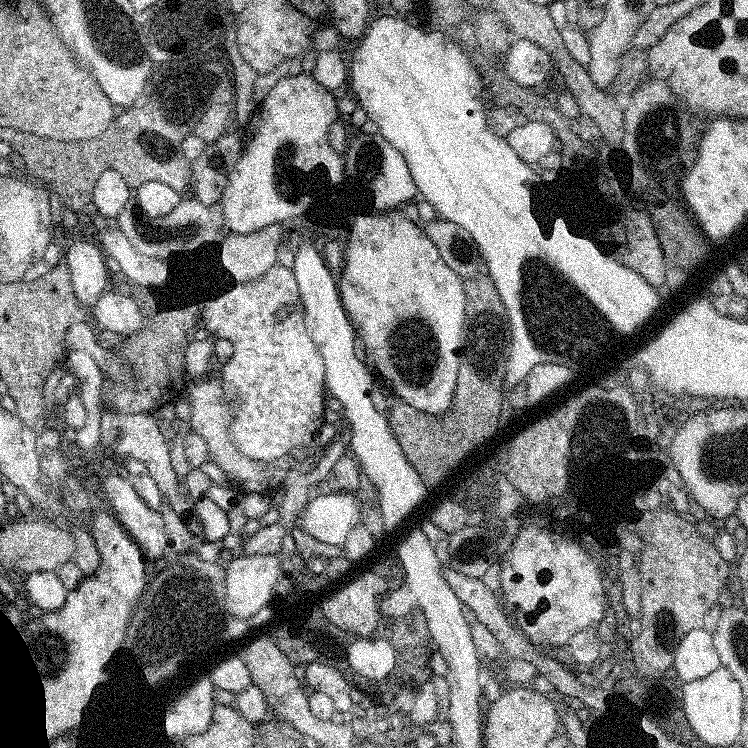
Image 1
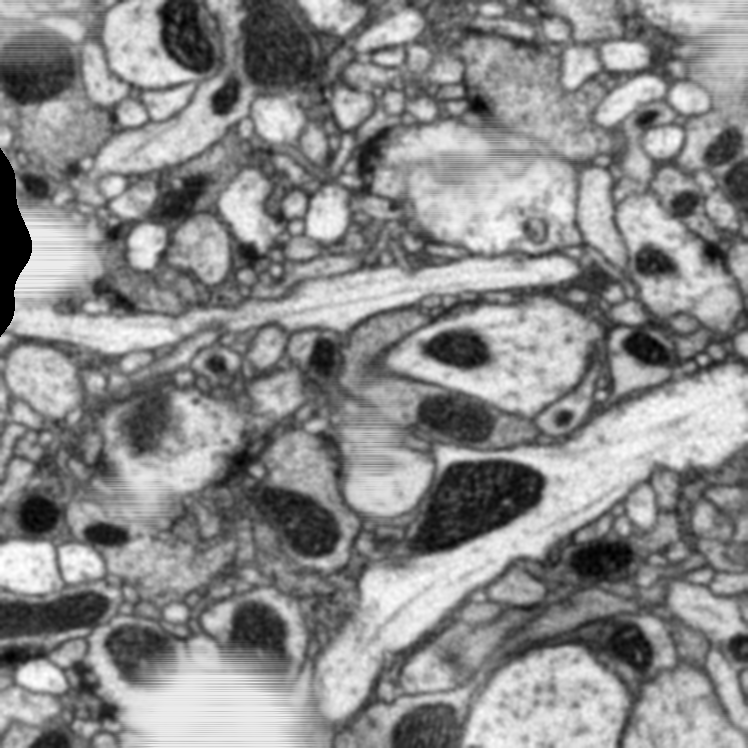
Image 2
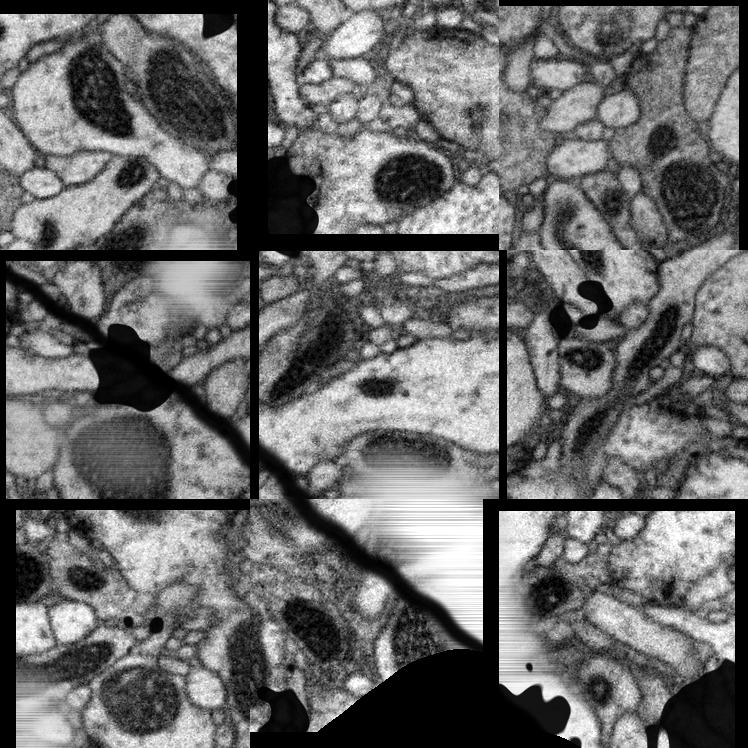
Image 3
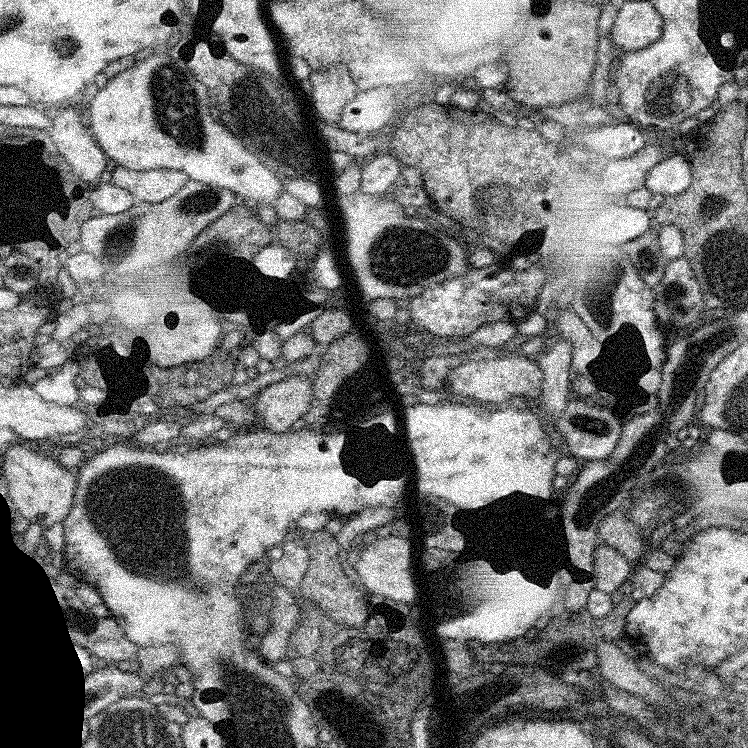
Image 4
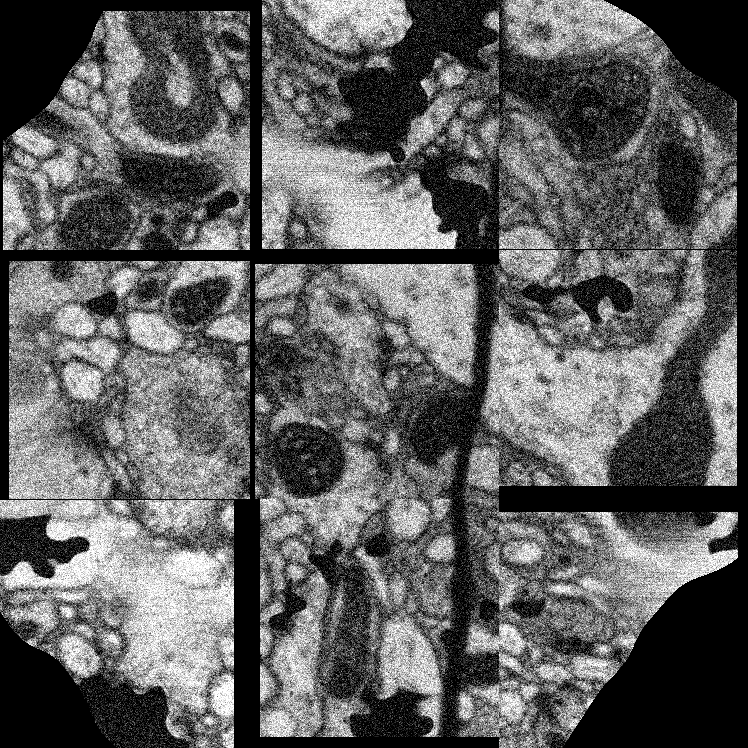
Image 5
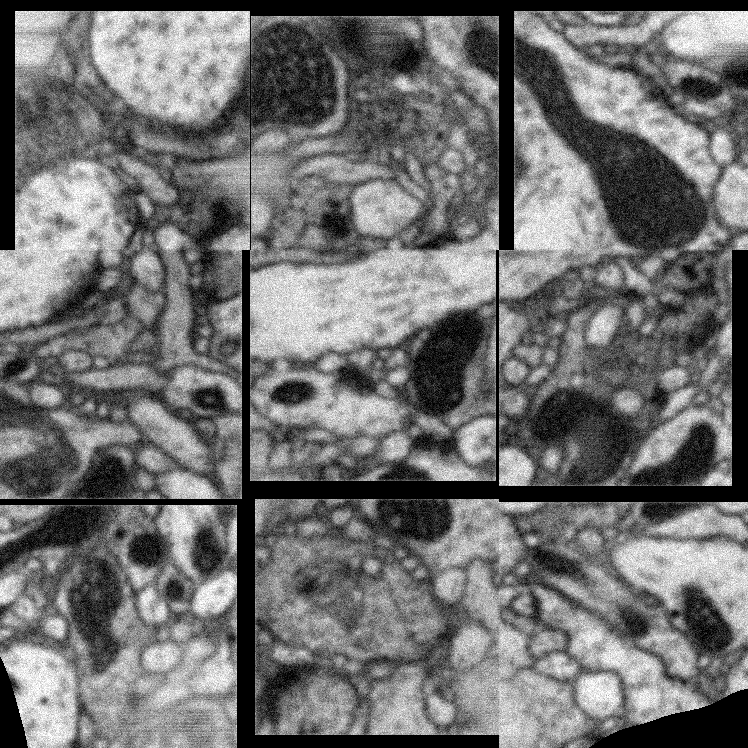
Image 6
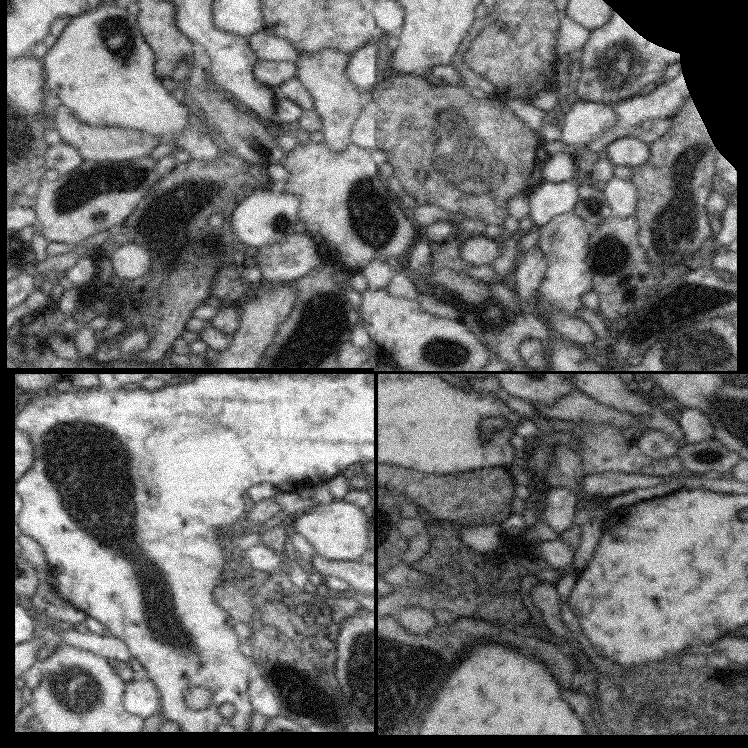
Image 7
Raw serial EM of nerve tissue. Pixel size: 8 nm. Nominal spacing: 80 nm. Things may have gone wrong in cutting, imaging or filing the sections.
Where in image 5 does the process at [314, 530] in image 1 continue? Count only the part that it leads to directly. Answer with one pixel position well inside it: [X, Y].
[406, 516]

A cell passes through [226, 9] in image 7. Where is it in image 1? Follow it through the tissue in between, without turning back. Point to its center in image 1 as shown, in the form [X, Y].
[46, 589]

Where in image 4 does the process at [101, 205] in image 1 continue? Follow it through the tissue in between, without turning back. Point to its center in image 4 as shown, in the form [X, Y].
[670, 177]

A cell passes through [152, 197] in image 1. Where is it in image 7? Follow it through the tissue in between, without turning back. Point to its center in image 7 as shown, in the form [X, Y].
[550, 199]

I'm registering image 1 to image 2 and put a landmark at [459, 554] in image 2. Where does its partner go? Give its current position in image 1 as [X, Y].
[624, 322]

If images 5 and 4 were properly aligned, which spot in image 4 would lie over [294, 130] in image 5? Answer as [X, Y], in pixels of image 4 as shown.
[657, 453]

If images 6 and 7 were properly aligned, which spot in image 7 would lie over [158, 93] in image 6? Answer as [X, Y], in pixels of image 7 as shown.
[529, 700]

